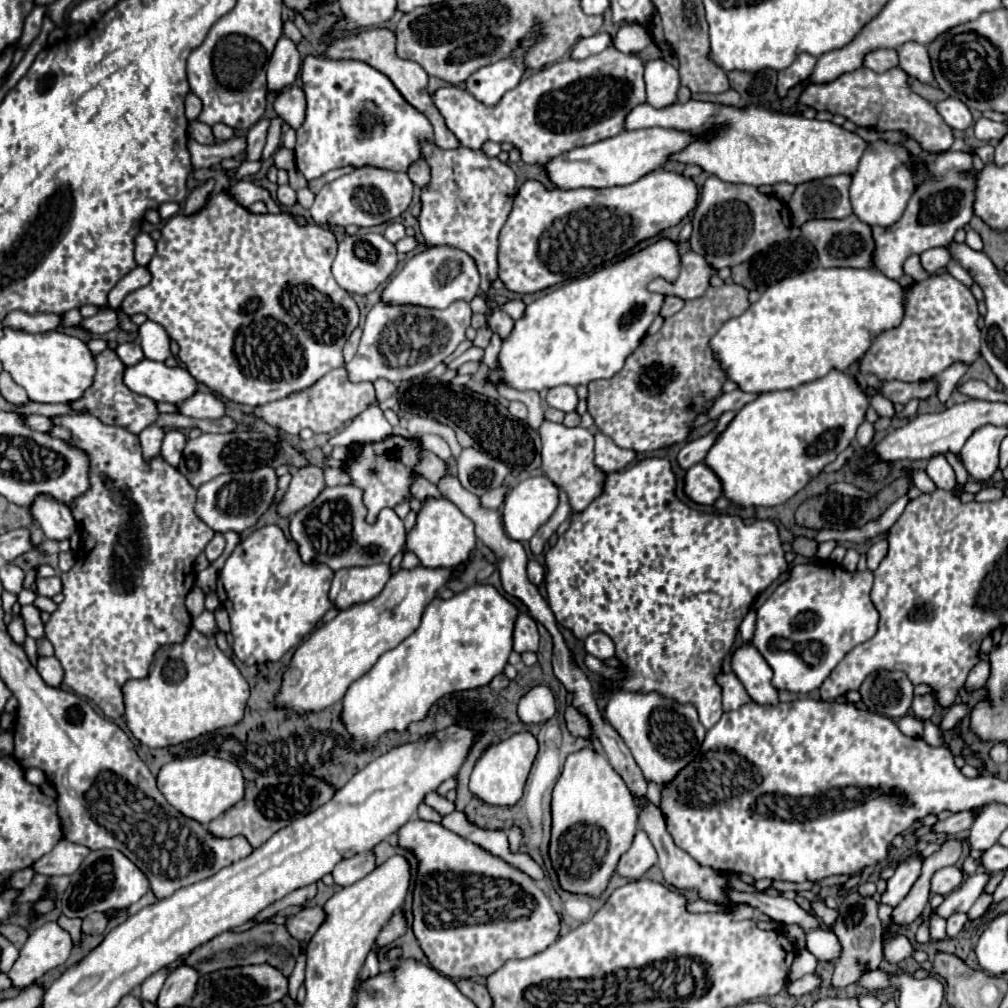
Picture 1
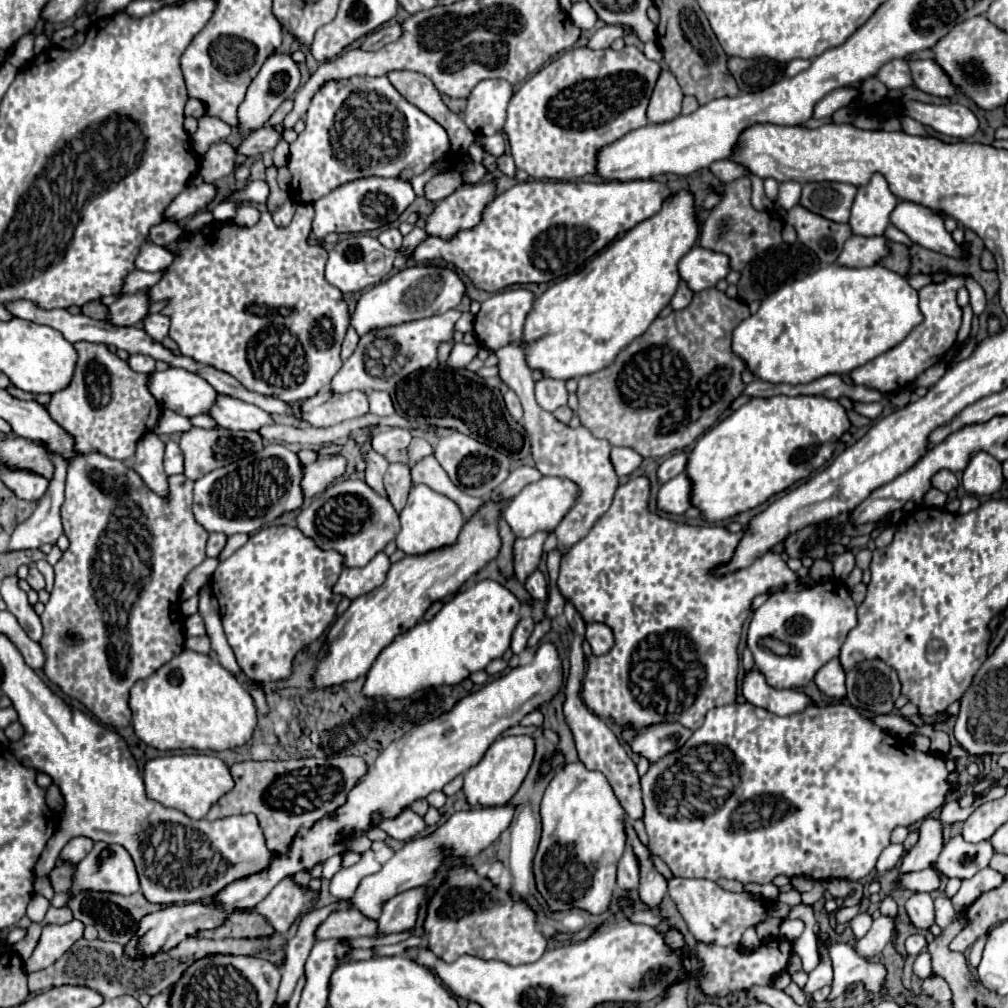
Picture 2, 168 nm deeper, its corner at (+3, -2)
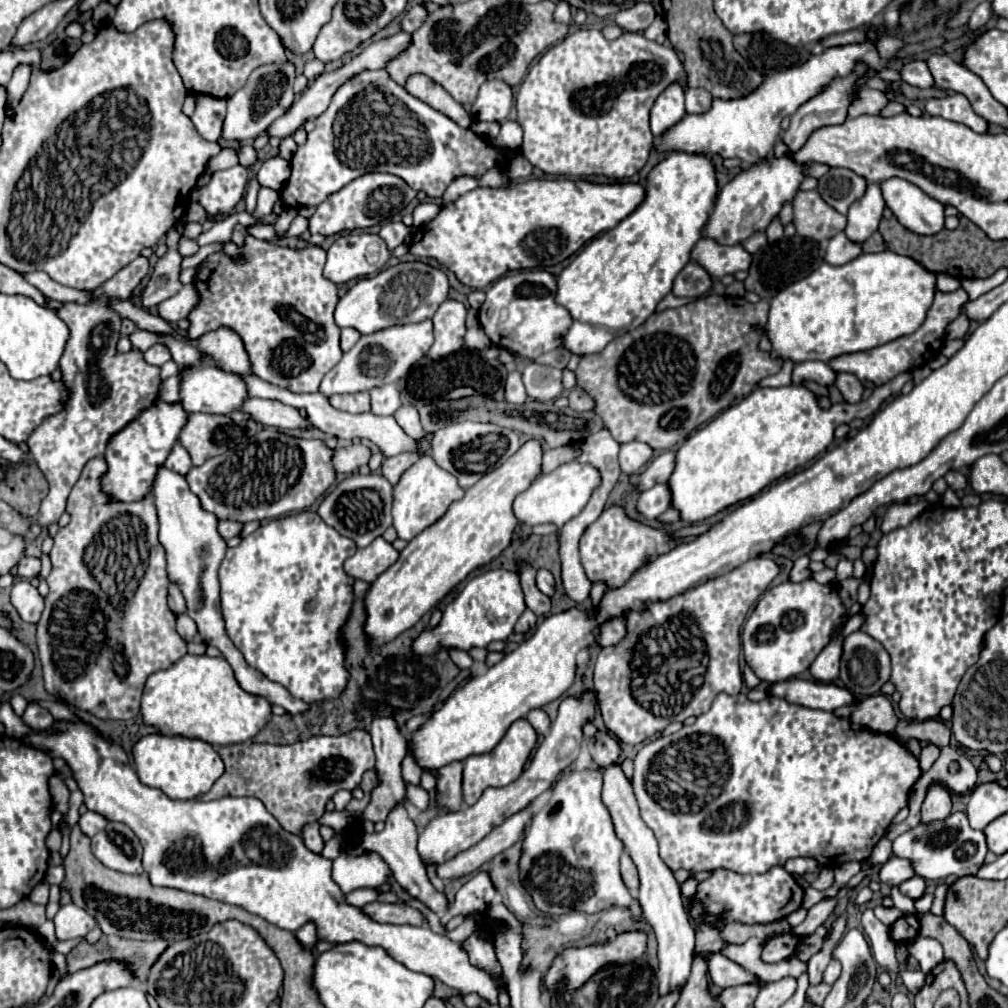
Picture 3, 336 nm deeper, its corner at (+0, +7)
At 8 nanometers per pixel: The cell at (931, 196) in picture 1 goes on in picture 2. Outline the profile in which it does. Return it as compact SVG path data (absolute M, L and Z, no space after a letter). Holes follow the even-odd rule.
M852 236L848 242L844 242L844 250L840 252L840 258L836 258L836 264L848 266L848 268L862 268L862 266L874 266L880 258L888 254L886 238L874 236Z

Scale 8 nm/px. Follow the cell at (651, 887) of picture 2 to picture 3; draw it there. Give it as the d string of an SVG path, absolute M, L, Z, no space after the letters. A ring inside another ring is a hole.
M615 765L615 769L605 769L603 771L603 803L607 805L607 809L613 817L617 837L623 841L627 853L631 855L631 859L633 859L633 863L639 871L641 885L639 885L637 901L641 905L641 911L643 911L645 919L649 921L649 925L653 927L653 931L657 935L657 943L659 943L657 979L659 979L659 995L663 997L663 995L667 995L675 989L685 987L685 983L689 979L689 973L691 973L691 963L693 963L695 933L693 933L693 927L689 923L687 911L685 911L683 901L681 901L679 883L673 877L673 871L659 857L657 839L651 833L651 829L647 829L645 821L641 819L631 783L627 781L627 777L623 775L619 765Z

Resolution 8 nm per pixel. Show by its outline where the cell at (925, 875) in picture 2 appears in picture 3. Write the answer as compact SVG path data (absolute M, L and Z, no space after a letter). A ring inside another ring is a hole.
M893 855L893 857L885 863L885 867L881 865L879 877L881 877L881 881L885 881L887 885L897 887L897 885L901 885L903 881L915 877L915 869L913 869L913 863L911 863L911 861Z

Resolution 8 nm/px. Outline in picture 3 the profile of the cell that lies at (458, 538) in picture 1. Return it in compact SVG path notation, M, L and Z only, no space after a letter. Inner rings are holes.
M423 455L407 473L403 473L399 485L395 485L395 499L393 499L393 527L397 529L399 539L411 541L423 529L439 521L453 501L463 499L465 491L457 485L455 477L441 469L431 455Z

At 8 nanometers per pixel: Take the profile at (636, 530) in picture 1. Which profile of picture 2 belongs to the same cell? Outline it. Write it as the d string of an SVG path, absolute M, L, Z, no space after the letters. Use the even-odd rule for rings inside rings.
M634 478L628 484L620 486L616 490L616 496L612 500L612 506L608 508L608 512L592 526L592 530L588 532L586 538L582 538L578 544L572 546L572 550L562 558L562 566L560 566L560 578L558 578L558 586L560 592L566 600L570 600L582 614L582 618L586 622L604 622L612 628L614 632L614 648L604 654L604 656L588 656L588 672L582 680L582 700L584 704L598 716L598 718L612 718L618 726L626 726L630 724L634 730L644 730L646 726L652 724L660 724L660 722L678 722L690 730L696 730L702 726L704 716L708 710L716 708L716 706L726 706L736 702L736 676L738 676L738 644L740 644L740 634L742 634L742 626L744 622L750 618L752 614L752 600L758 594L768 592L770 588L782 586L782 584L790 584L796 582L794 580L794 570L788 568L788 564L776 554L776 552L766 552L764 556L760 556L758 560L754 560L752 566L726 574L720 580L710 576L710 570L720 564L720 562L728 562L732 558L732 550L738 546L742 532L732 534L722 526L688 526L688 524L678 524L672 522L668 518L660 518L656 514L648 512L648 494L650 494L650 484L646 478Z

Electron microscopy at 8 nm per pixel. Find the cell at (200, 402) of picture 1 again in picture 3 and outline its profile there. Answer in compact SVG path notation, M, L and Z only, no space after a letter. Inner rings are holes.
M245 399L241 413L247 413L253 421L265 425L265 427L277 427L277 429L301 429L309 425L307 419L299 415L297 409L291 409L289 405L283 405L279 401L267 401L267 399Z

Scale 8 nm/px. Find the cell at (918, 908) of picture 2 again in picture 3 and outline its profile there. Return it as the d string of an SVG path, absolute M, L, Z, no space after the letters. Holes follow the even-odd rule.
M911 877L911 881L905 881L899 885L899 891L911 899L919 899L925 893L925 879L923 877Z

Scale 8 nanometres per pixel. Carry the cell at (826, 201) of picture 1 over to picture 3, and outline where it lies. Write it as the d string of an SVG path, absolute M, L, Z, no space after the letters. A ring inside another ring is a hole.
M829 169L817 185L819 195L841 215L847 213L849 205L865 193L867 181L851 169Z

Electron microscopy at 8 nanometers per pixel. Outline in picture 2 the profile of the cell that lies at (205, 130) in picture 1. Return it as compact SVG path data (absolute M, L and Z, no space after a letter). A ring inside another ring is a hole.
M216 142L202 158L200 176L204 178L204 182L212 182L212 172L234 172L234 168L236 168L236 150L226 142Z

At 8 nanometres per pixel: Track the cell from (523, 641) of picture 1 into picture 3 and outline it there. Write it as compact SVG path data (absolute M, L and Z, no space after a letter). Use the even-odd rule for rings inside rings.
M525 609L525 613L519 617L515 625L515 633L527 633L535 627L535 623L537 623L537 615L531 609Z

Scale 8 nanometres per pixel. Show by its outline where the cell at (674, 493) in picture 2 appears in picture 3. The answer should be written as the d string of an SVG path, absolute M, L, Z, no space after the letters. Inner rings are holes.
M659 483L647 491L641 493L639 501L637 501L637 509L647 517L647 519L655 519L661 513L665 513L671 507L671 489L667 483Z

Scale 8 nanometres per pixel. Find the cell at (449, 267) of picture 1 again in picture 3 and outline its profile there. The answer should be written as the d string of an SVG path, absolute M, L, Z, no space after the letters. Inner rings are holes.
M413 261L389 267L375 277L359 279L345 297L339 299L335 309L335 323L339 327L355 327L359 333L375 333L391 325L419 323L439 309L449 297L449 279L441 269Z

